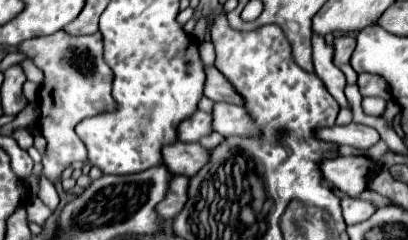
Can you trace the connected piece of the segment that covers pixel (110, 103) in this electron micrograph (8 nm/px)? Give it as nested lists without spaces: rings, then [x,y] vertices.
[[[58,31],[50,37],[28,39],[18,47],[20,53],[30,57],[46,75],[42,91],[52,95],[54,105],[50,109],[40,107],[40,131],[48,143],[44,151],[44,175],[52,183],[60,183],[62,171],[70,167],[74,161],[86,161],[86,145],[76,135],[76,125],[86,119],[106,111],[114,111],[116,101],[112,97],[112,81],[114,73],[104,61],[104,45],[102,35],[80,35],[72,37],[64,31]]]

